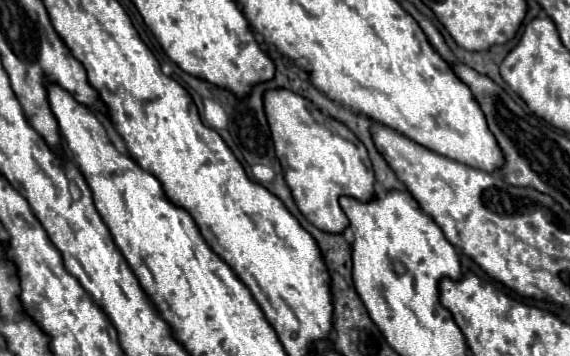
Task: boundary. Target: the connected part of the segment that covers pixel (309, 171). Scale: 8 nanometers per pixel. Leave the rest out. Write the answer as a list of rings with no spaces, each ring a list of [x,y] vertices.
[[[267,90],[265,114],[271,126],[275,154],[285,170],[285,180],[297,208],[319,230],[343,234],[349,220],[339,206],[339,198],[351,196],[359,202],[369,202],[375,196],[375,176],[361,162],[355,144],[333,134],[325,126],[323,114],[303,96],[289,90]]]

